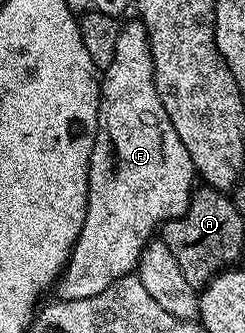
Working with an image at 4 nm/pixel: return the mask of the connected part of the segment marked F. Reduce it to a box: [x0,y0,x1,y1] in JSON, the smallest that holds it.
[56,20,196,301]

